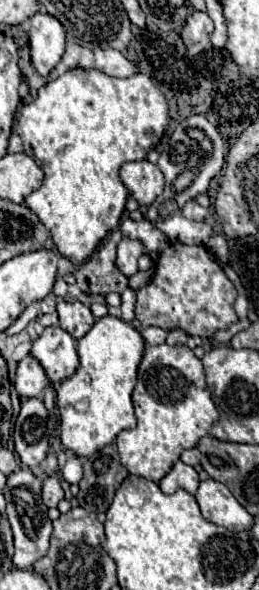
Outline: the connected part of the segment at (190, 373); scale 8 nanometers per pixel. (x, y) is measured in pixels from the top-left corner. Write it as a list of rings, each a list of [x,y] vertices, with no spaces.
[[[148,345],[138,365],[138,383],[132,393],[138,425],[122,431],[116,439],[116,449],[122,465],[138,477],[160,481],[170,467],[180,459],[180,453],[196,447],[212,423],[218,421],[212,395],[206,387],[202,361],[186,345]]]

